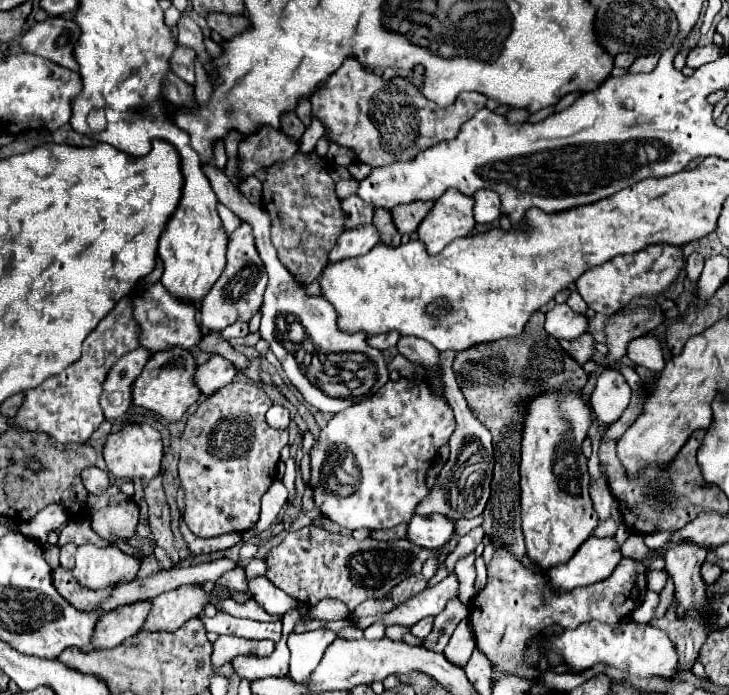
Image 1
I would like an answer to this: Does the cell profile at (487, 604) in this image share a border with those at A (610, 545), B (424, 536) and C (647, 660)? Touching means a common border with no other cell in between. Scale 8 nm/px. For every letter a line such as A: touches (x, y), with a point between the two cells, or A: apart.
A: touches (583, 585)
B: apart
C: touches (590, 621)

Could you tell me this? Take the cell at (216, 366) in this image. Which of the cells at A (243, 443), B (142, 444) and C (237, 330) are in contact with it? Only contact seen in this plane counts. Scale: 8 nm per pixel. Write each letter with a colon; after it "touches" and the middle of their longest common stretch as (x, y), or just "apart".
A: touches (220, 388)
B: apart
C: apart

